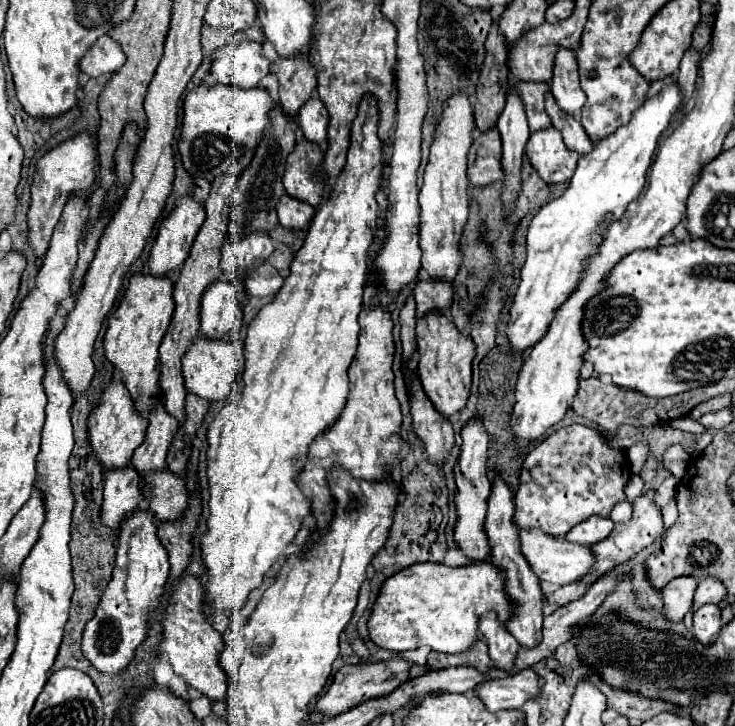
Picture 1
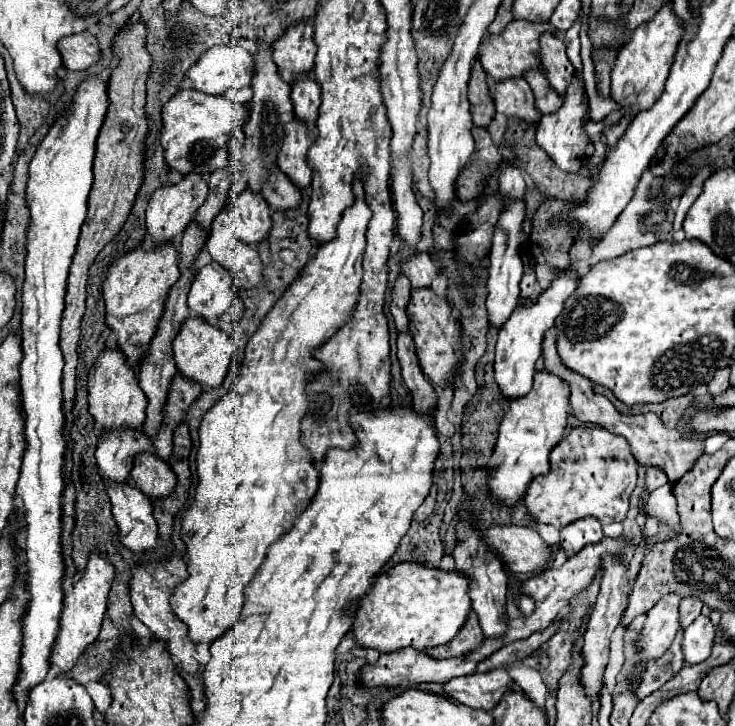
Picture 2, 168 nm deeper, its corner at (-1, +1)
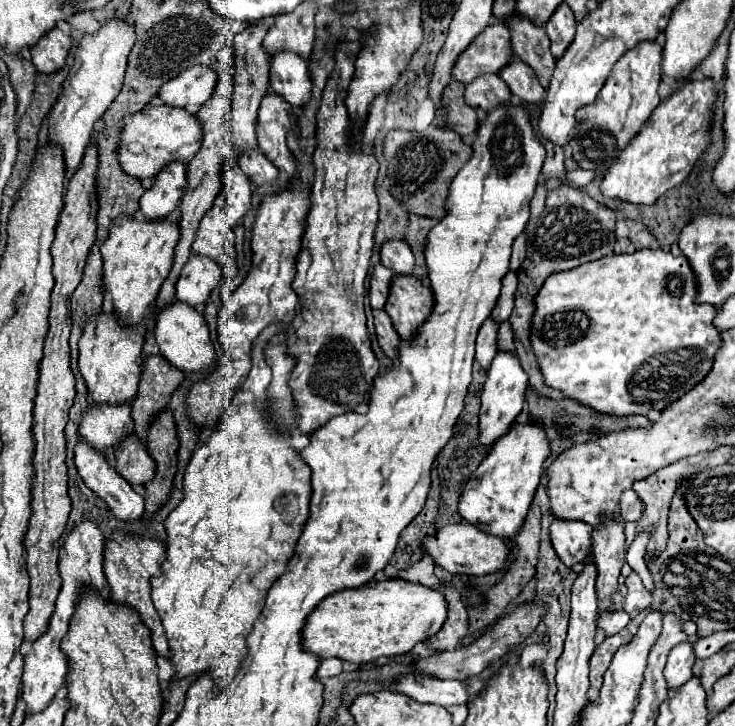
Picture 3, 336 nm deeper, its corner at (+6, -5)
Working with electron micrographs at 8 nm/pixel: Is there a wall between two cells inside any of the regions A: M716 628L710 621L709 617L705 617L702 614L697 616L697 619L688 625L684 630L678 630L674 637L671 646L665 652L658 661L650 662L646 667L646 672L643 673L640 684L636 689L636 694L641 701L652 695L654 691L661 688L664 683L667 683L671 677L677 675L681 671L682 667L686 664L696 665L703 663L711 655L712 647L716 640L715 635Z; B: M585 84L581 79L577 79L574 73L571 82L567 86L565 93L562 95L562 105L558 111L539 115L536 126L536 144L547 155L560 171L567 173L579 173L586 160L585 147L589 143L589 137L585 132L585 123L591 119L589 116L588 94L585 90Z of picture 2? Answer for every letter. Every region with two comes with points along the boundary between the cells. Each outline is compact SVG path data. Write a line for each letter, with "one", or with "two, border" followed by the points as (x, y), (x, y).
A: two, border (684, 630), (680, 640), (680, 649), (682, 660), (685, 664)
B: one

